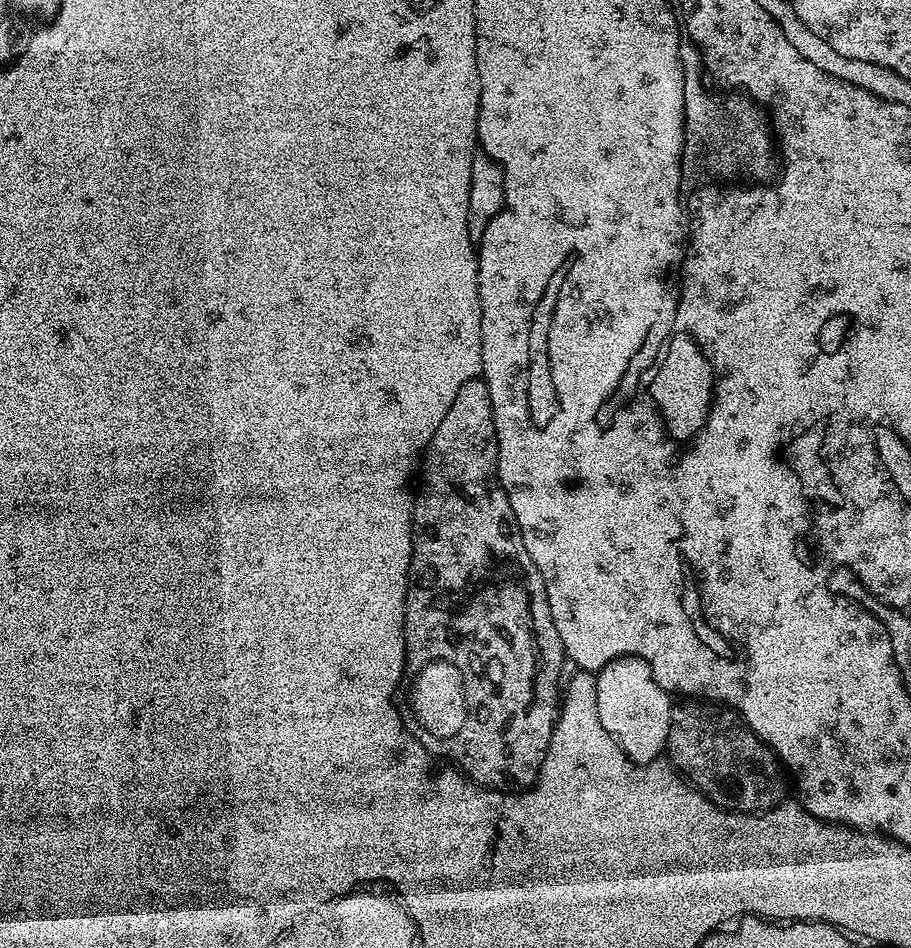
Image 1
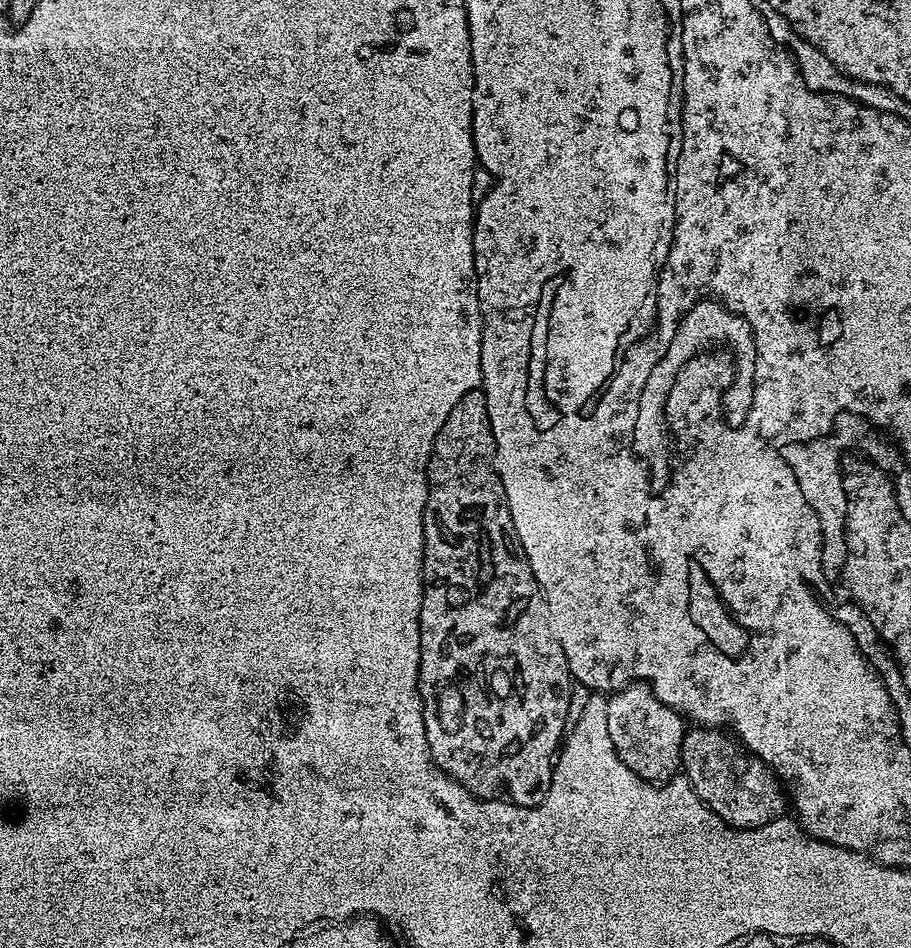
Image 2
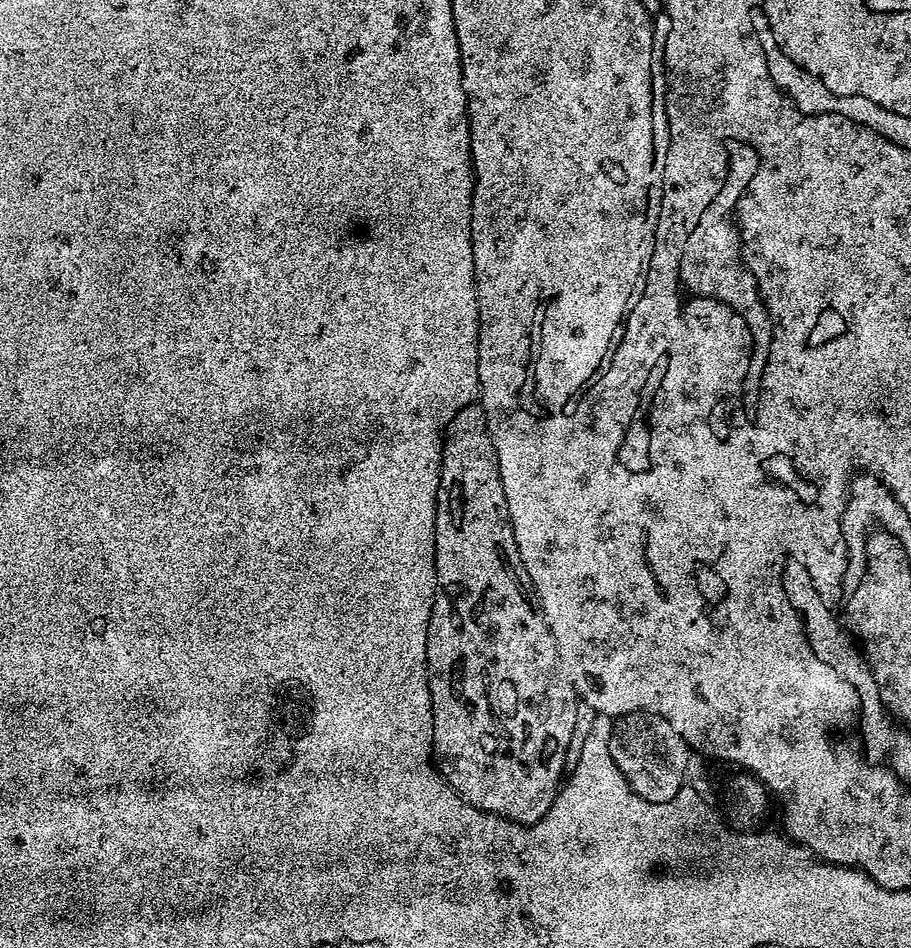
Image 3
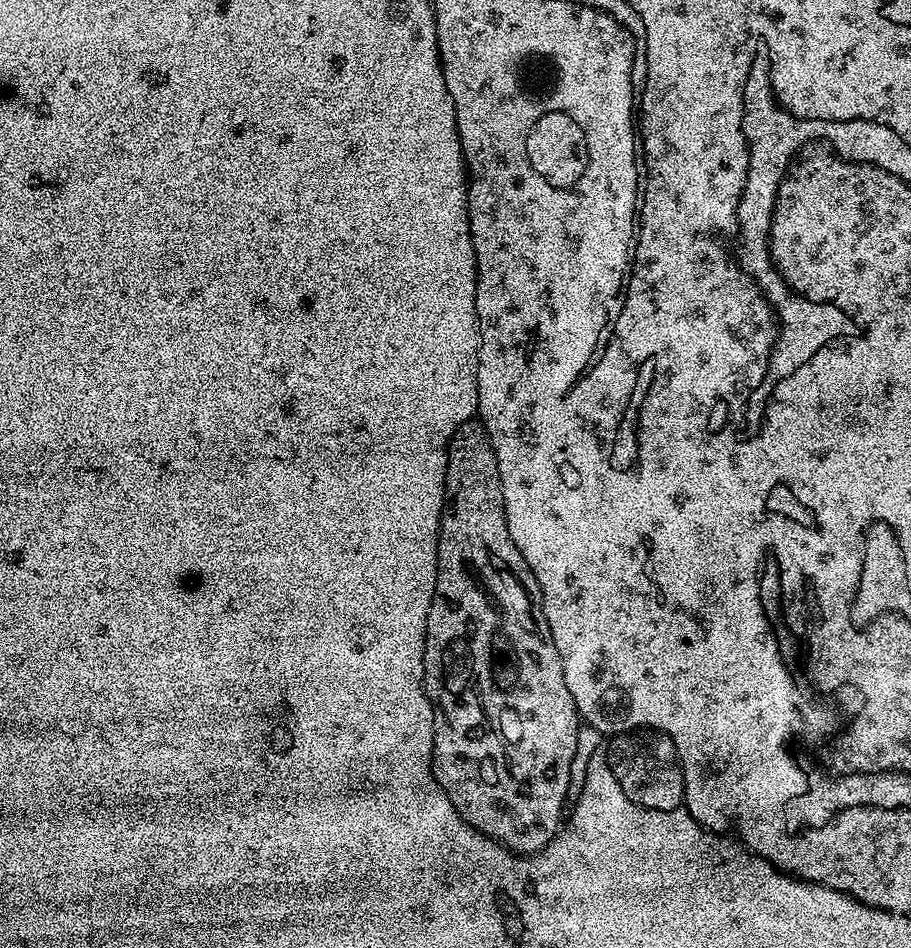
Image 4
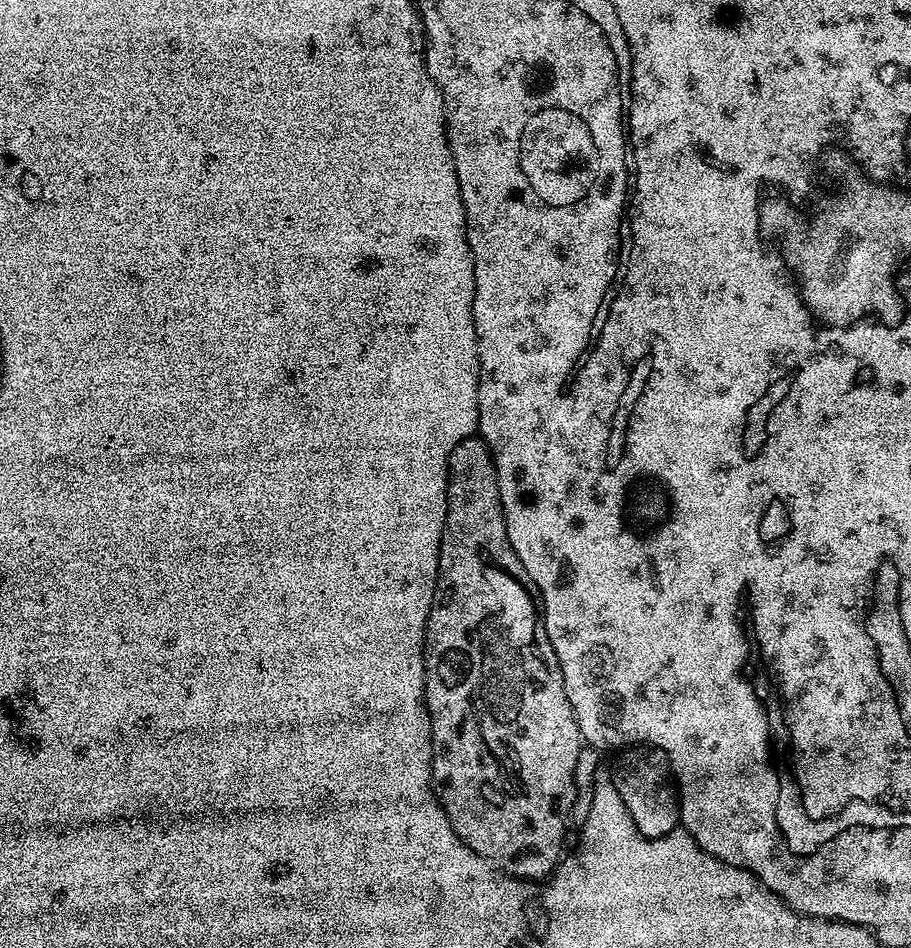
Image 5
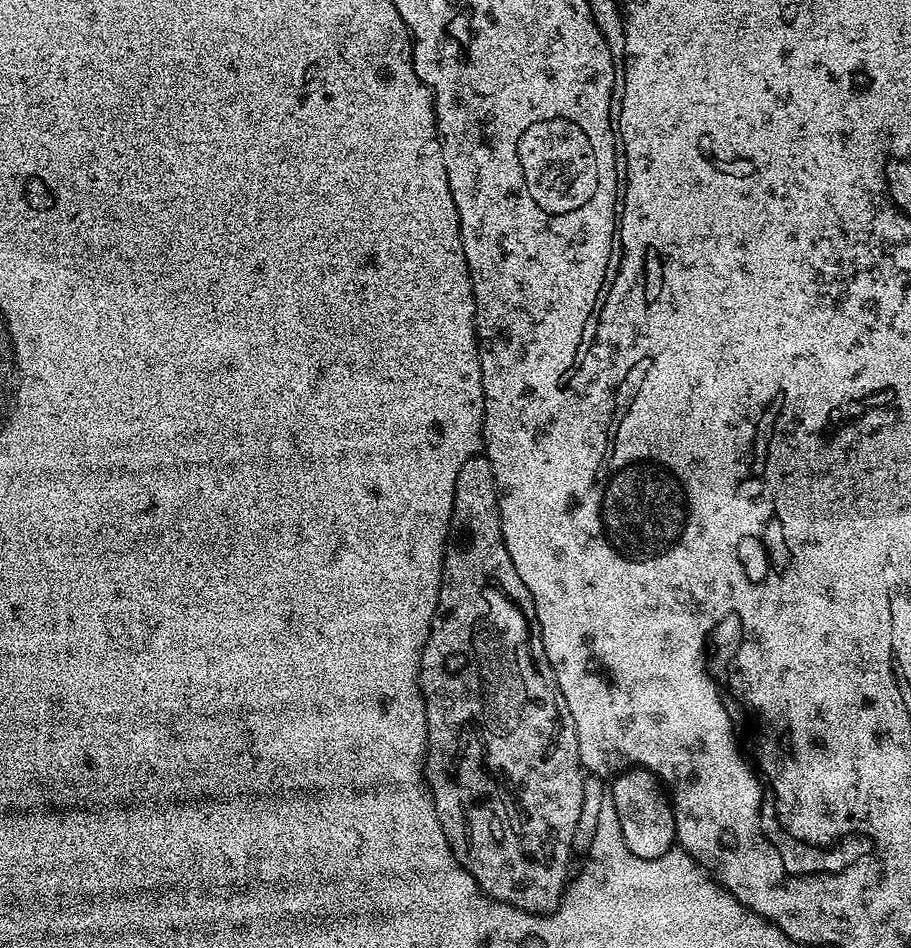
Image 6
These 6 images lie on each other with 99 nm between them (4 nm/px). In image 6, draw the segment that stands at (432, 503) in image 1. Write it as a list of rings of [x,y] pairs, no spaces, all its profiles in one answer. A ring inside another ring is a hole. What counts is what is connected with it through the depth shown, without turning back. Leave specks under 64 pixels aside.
[[[484,454],[466,458],[466,462],[462,462],[458,470],[454,506],[448,527],[448,547],[444,553],[444,573],[440,579],[440,597],[424,653],[420,656],[420,693],[424,696],[424,709],[428,723],[426,757],[428,789],[432,792],[438,822],[450,842],[454,858],[476,879],[480,889],[492,899],[502,900],[505,904],[533,914],[555,912],[570,880],[568,859],[572,856],[572,839],[576,836],[576,827],[579,826],[580,815],[584,812],[584,779],[586,776],[580,767],[578,734],[574,730],[574,718],[570,718],[566,698],[562,698],[558,678],[542,646],[542,634],[538,626],[538,614],[534,610],[534,598],[530,598],[530,590],[526,590],[526,582],[518,578],[518,570],[514,570],[514,562],[510,562],[510,554],[502,538],[500,497],[496,490],[496,475],[487,455]]]

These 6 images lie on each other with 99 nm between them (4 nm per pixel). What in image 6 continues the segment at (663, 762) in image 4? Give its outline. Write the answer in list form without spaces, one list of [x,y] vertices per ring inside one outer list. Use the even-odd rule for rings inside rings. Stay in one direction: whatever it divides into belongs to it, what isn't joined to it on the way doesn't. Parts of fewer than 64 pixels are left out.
[[[633,766],[625,768],[611,784],[610,795],[618,810],[618,826],[630,854],[643,860],[662,858],[662,854],[676,844],[676,823],[672,817],[669,793],[660,789],[661,777],[647,772],[645,768]]]

